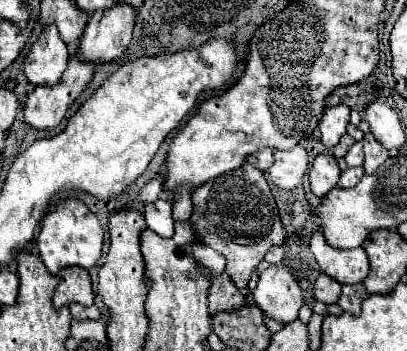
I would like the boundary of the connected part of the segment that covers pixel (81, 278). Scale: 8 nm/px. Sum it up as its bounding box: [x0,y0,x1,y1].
[54,266,94,306]

